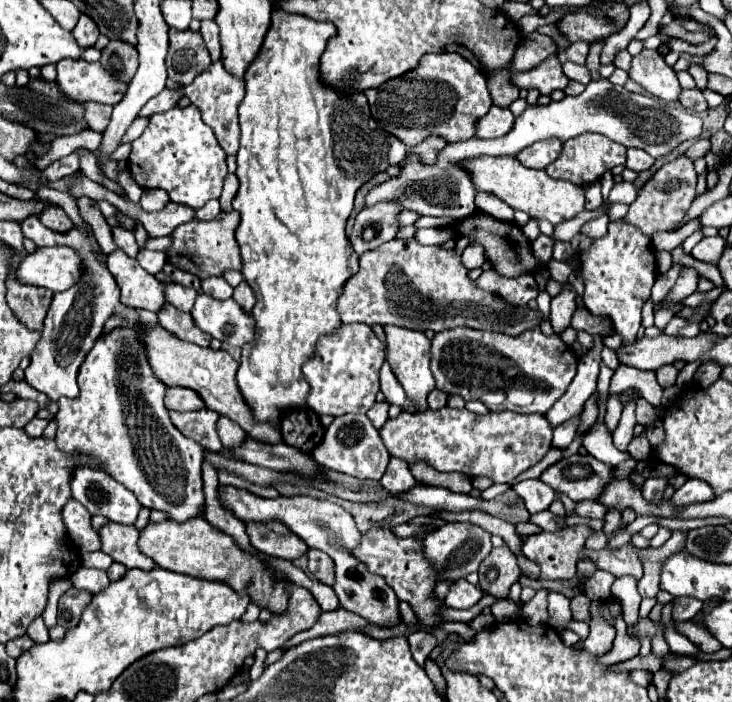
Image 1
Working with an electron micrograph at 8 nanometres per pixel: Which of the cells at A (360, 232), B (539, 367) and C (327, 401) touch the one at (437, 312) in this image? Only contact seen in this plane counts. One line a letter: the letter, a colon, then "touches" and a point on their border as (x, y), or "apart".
A: touches (378, 246)
B: touches (487, 330)
C: touches (357, 322)

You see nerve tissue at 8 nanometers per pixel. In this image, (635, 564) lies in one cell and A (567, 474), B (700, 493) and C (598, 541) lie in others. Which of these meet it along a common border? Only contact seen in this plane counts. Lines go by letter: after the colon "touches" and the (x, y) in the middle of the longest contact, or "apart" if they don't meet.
A: apart
B: apart
C: touches (595, 549)

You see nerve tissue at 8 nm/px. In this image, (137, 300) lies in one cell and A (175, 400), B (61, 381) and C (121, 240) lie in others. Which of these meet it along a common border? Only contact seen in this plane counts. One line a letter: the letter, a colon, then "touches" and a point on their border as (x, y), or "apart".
A: apart
B: touches (114, 280)
C: touches (125, 253)

